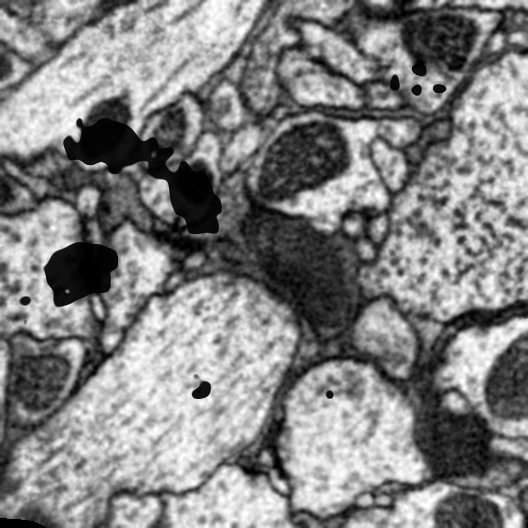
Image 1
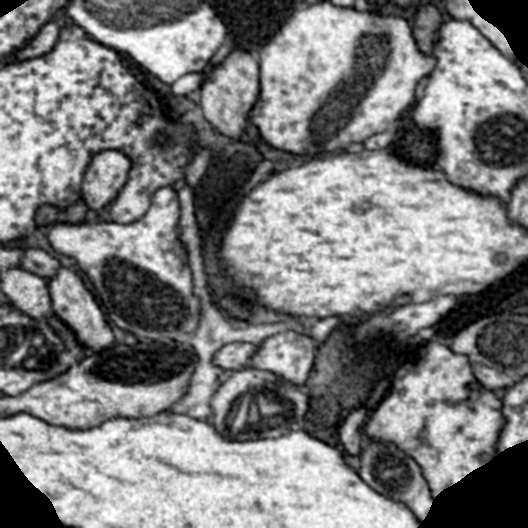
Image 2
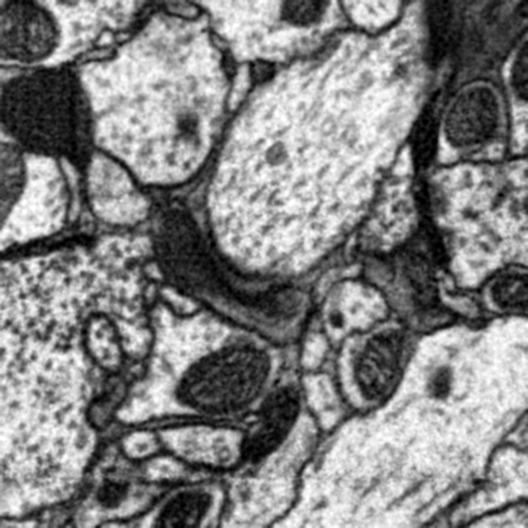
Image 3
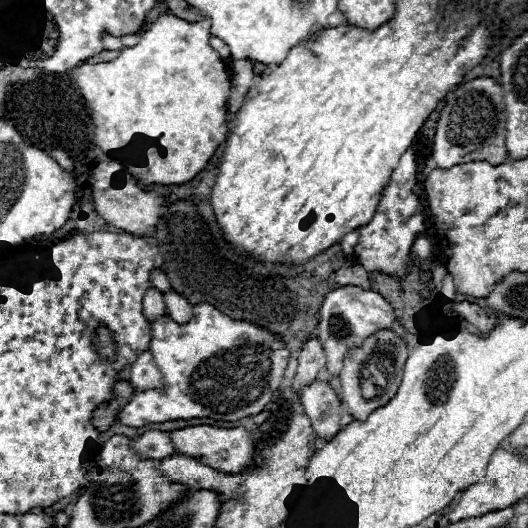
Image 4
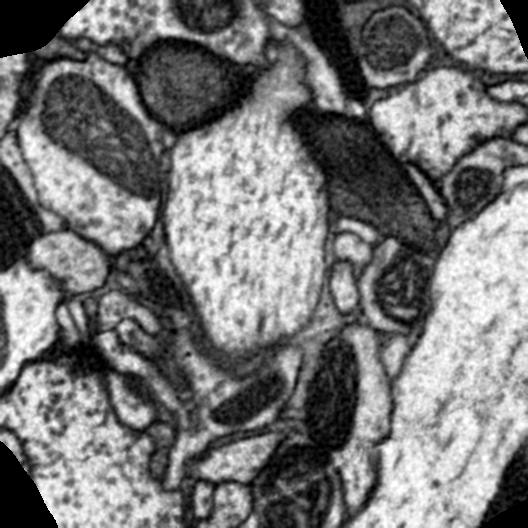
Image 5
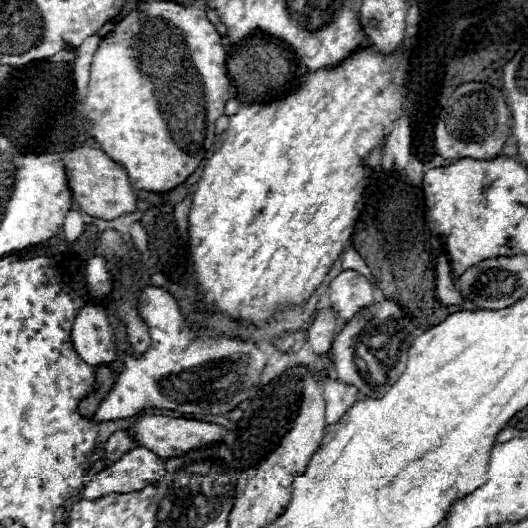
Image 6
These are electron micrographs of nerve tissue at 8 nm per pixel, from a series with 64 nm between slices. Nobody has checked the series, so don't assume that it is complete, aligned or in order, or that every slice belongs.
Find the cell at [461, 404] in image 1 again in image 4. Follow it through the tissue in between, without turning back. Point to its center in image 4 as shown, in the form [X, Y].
[61, 157]

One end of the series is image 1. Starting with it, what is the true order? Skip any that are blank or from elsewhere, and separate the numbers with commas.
1, 4, 3, 2, 6, 5

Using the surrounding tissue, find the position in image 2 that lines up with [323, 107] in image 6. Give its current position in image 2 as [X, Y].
[425, 217]

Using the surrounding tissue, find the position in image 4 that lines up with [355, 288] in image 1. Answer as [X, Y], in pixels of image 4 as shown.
[171, 251]

